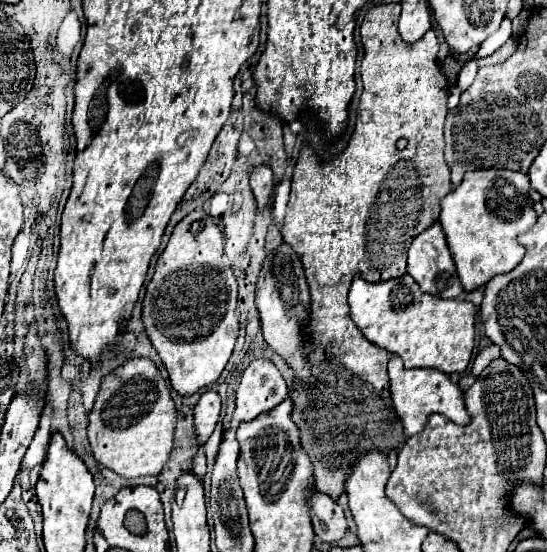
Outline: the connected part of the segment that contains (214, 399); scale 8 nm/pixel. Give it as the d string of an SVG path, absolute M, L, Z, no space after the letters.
M208 390L200 396L194 408L194 424L200 442L206 442L208 436L214 432L214 426L220 416L220 396L214 390Z

